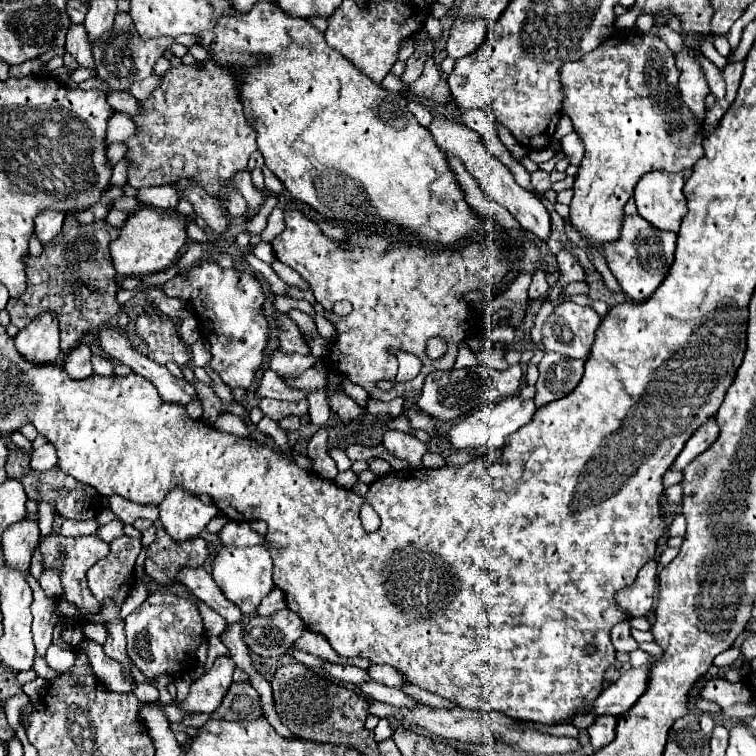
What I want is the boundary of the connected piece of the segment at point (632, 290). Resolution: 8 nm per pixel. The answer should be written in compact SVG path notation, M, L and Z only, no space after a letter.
M622 216L622 232L620 238L614 242L602 244L602 252L606 256L608 268L616 276L622 290L634 300L646 300L662 282L666 276L670 264L674 262L674 248L676 248L676 234L674 232L662 232L648 224L648 220L642 220L642 216Z

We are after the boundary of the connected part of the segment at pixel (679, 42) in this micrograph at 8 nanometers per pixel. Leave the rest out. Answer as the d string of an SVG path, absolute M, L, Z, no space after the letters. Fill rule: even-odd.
M668 26L662 27L658 34L674 54L679 53L683 49L684 45L682 36Z

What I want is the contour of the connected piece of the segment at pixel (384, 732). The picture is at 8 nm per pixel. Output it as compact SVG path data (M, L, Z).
M380 719L378 725L374 730L375 740L377 743L380 743L382 740L386 738L392 737L393 731L390 727L390 723L387 719Z

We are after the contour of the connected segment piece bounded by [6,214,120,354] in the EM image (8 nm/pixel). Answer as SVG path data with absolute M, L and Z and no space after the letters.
M66 214L62 232L44 248L38 258L28 256L26 278L28 288L24 294L8 300L8 314L14 326L26 328L32 320L38 320L42 312L54 312L60 328L60 352L68 354L72 348L82 344L82 336L92 334L106 320L118 312L116 302L116 276L110 262L108 244L118 236L118 228L108 226L104 220L92 224L78 224L74 214Z

